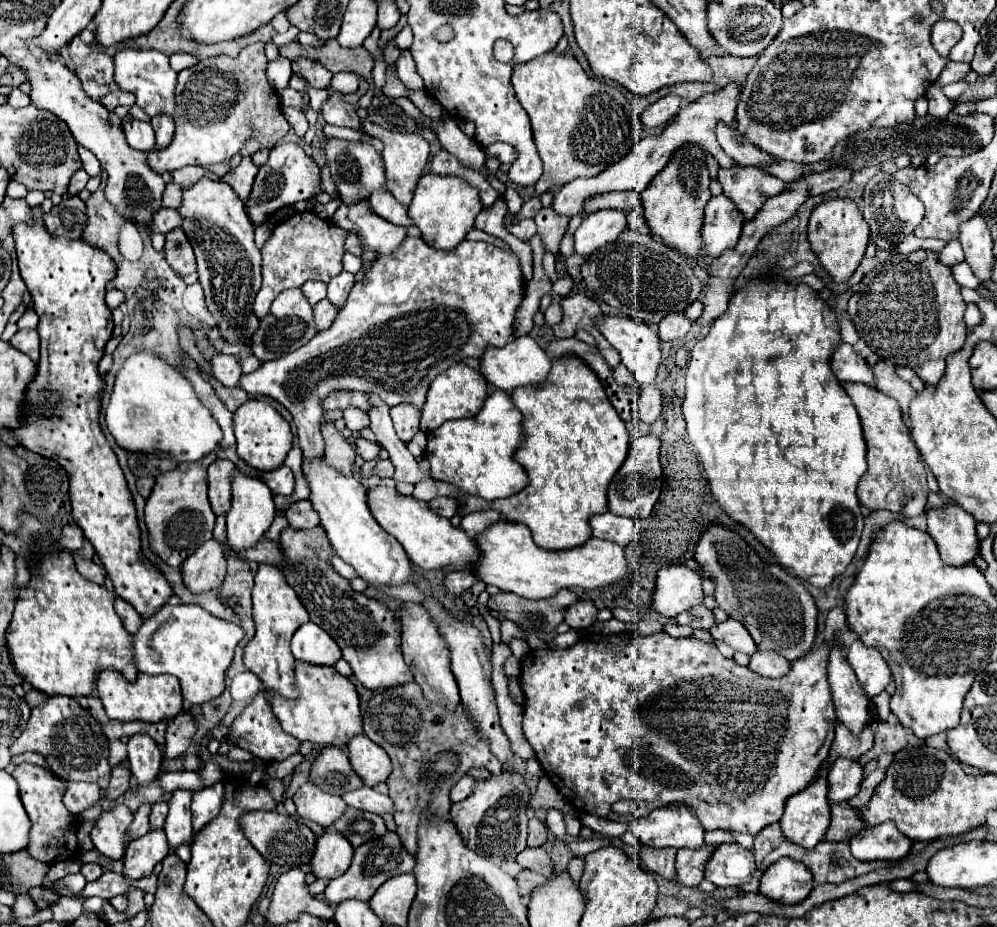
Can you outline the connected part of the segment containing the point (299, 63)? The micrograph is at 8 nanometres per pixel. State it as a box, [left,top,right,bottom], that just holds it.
[293,57,333,89]

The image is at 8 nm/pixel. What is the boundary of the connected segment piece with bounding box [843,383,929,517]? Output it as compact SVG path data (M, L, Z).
M843 383L843 389L851 397L859 413L863 437L867 443L869 469L857 485L859 501L869 509L887 509L895 513L905 513L909 517L923 513L929 487L925 479L925 469L919 461L919 451L909 439L909 429L901 417L899 403L865 383Z

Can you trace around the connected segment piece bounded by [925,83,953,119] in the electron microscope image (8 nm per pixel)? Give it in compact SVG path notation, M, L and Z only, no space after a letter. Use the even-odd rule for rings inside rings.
M937 83L929 87L929 91L925 93L925 97L929 101L929 115L933 115L937 119L945 117L951 111L951 107L953 107L951 101L943 95L943 91L941 91L941 87Z

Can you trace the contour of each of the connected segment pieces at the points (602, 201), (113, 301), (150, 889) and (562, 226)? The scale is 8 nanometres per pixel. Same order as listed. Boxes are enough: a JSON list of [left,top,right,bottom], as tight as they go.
[[585,191,641,213],[107,285,125,309],[124,875,157,893],[535,209,569,253]]

